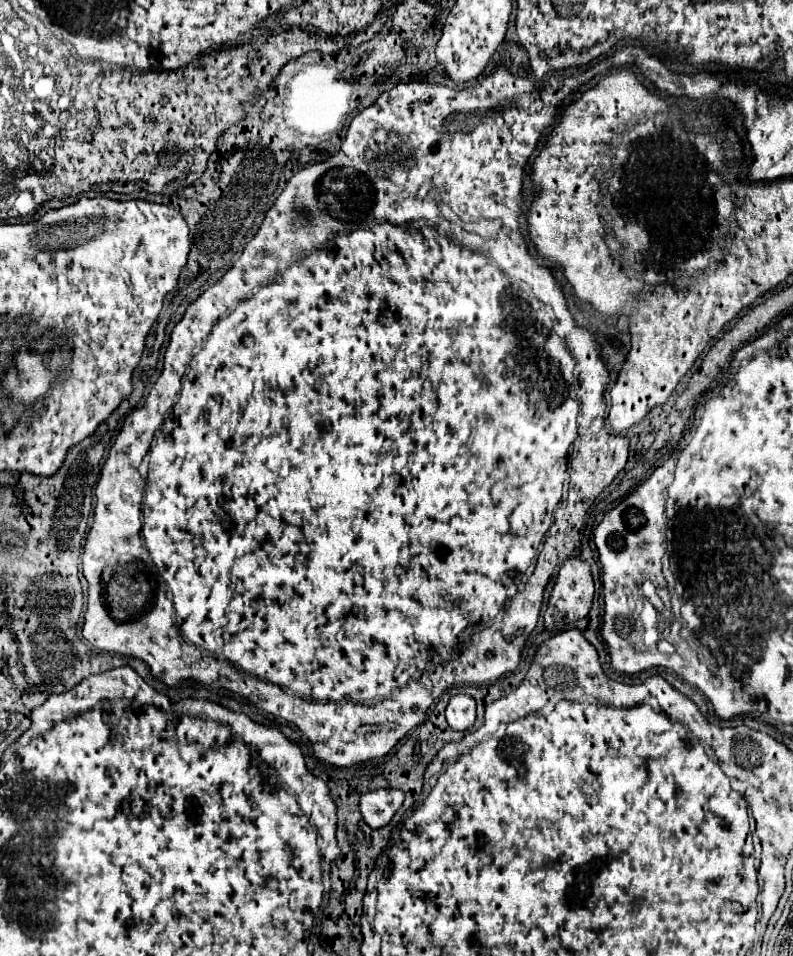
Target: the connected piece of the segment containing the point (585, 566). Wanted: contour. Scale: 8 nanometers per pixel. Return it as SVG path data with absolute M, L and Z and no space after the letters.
M568 558L558 572L544 624L548 630L562 630L564 626L586 618L594 598L594 582L590 564L582 558Z

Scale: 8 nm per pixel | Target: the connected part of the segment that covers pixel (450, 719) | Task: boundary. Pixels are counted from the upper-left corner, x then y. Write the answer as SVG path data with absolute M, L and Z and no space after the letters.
M466 694L452 696L446 706L446 722L456 732L466 732L476 720L476 702Z

